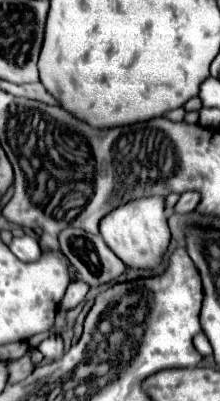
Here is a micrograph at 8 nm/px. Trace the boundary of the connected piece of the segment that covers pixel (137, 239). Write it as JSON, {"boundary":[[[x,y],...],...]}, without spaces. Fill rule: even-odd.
{"boundary":[[[140,198],[120,206],[100,222],[100,234],[110,250],[130,268],[156,268],[170,246],[170,230],[164,216],[164,198]]]}

